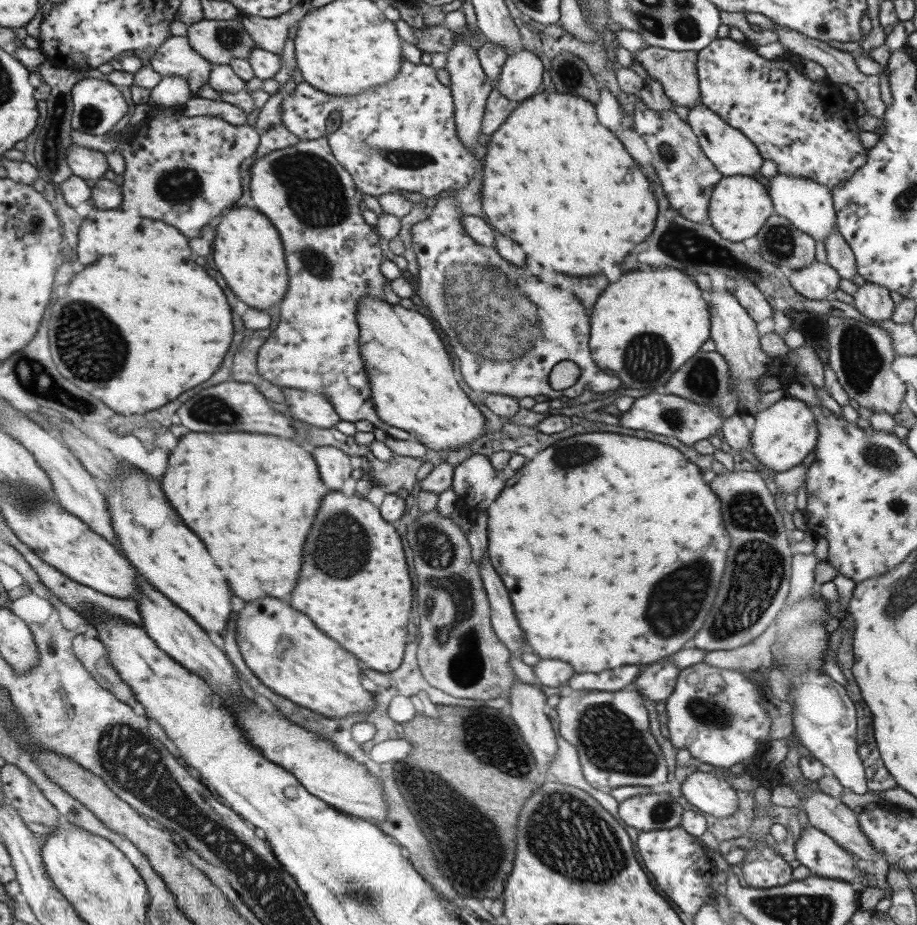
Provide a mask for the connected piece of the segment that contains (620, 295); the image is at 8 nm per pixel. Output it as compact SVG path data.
M656 268L652 272L632 272L610 284L598 298L590 316L589 347L595 366L616 376L628 388L654 390L672 378L672 374L693 358L710 338L711 315L706 299L694 279L675 268Z

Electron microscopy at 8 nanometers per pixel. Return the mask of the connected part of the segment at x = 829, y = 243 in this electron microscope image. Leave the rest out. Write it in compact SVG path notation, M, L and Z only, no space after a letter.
M834 228L832 234L826 238L825 249L827 263L838 272L841 278L852 282L858 276L856 257L837 228Z

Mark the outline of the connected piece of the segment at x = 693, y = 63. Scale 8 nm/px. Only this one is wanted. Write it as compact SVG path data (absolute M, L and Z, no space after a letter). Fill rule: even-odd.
M647 46L633 54L646 69L648 77L662 84L665 96L675 106L692 108L701 102L697 51L666 50Z

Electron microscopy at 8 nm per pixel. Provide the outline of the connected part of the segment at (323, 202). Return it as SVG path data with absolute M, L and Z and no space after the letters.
M323 139L299 140L288 148L280 148L262 158L253 159L250 190L257 210L266 214L278 228L289 276L289 290L277 307L278 328L271 332L259 348L259 374L281 388L310 390L314 394L322 394L324 398L328 398L343 421L356 423L365 419L396 440L416 441L409 433L382 423L378 417L370 396L370 379L361 356L361 331L357 320L359 303L363 296L387 302L384 289L391 281L382 275L380 269L380 264L384 262L380 246L384 244L384 240L372 225L364 221L360 213L363 192L358 189L350 173L336 160L327 141Z

